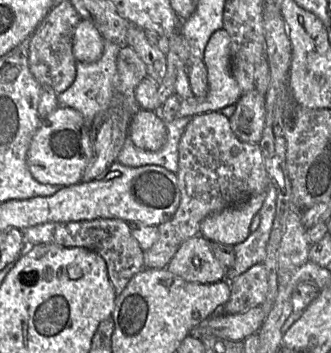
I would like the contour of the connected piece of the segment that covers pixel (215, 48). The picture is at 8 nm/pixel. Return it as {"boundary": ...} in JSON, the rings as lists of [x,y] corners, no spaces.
{"boundary":[[[224,29],[211,35],[203,57],[208,74],[208,93],[204,98],[181,99],[177,118],[218,112],[241,98],[242,92],[231,71],[230,43],[230,36]]]}

